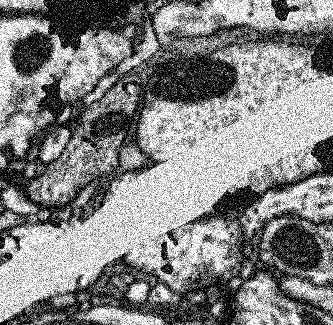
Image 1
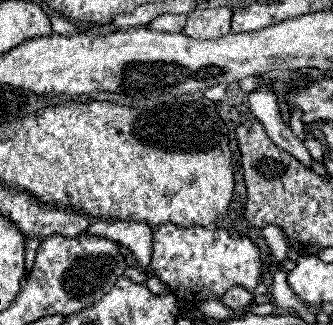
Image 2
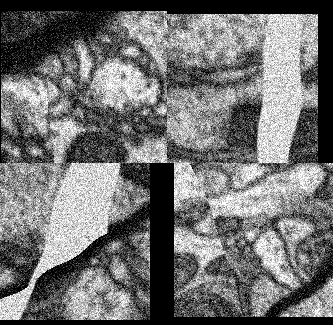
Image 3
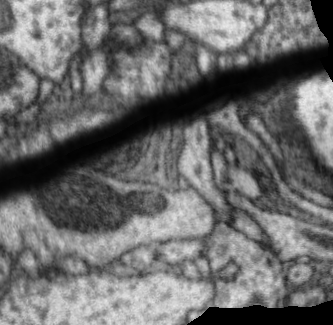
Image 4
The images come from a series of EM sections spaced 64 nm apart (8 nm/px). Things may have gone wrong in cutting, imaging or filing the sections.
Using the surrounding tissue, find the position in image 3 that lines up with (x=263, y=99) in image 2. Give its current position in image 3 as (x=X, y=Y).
(x=267, y=248)

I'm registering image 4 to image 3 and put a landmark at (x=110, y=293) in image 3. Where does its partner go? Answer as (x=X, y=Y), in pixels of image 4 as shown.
(x=61, y=37)

